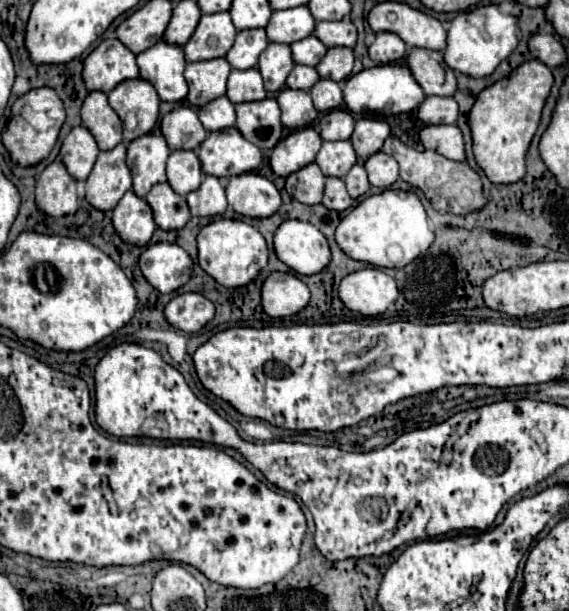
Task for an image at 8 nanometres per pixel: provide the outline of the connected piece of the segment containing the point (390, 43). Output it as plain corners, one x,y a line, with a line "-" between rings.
380,32
376,34
374,44
368,48
368,54
378,64
390,64
404,58
406,44
392,32

